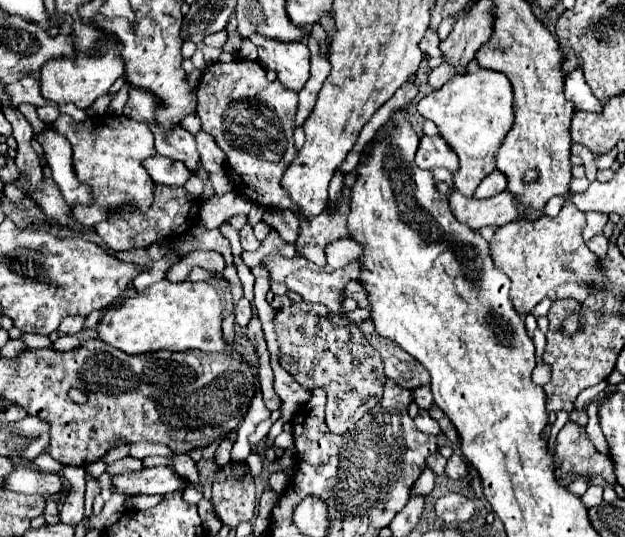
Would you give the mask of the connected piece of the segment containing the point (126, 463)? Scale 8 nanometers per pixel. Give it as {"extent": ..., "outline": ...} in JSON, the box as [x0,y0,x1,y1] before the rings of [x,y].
{"extent":[108,456,142,474],"outline":[[[126,456],[114,464],[108,466],[108,472],[110,474],[124,474],[124,472],[136,472],[142,468],[142,460],[140,458],[132,458],[132,456]]]}

